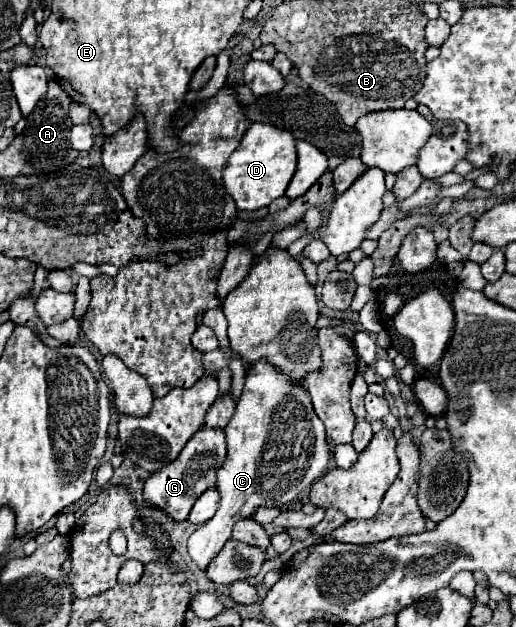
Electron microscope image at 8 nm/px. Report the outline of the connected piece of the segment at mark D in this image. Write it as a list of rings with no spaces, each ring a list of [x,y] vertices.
[[[252,123],[244,133],[238,149],[230,155],[222,179],[228,195],[242,211],[256,211],[268,207],[274,199],[286,193],[286,187],[296,171],[296,139],[290,131],[278,129],[268,123]]]

